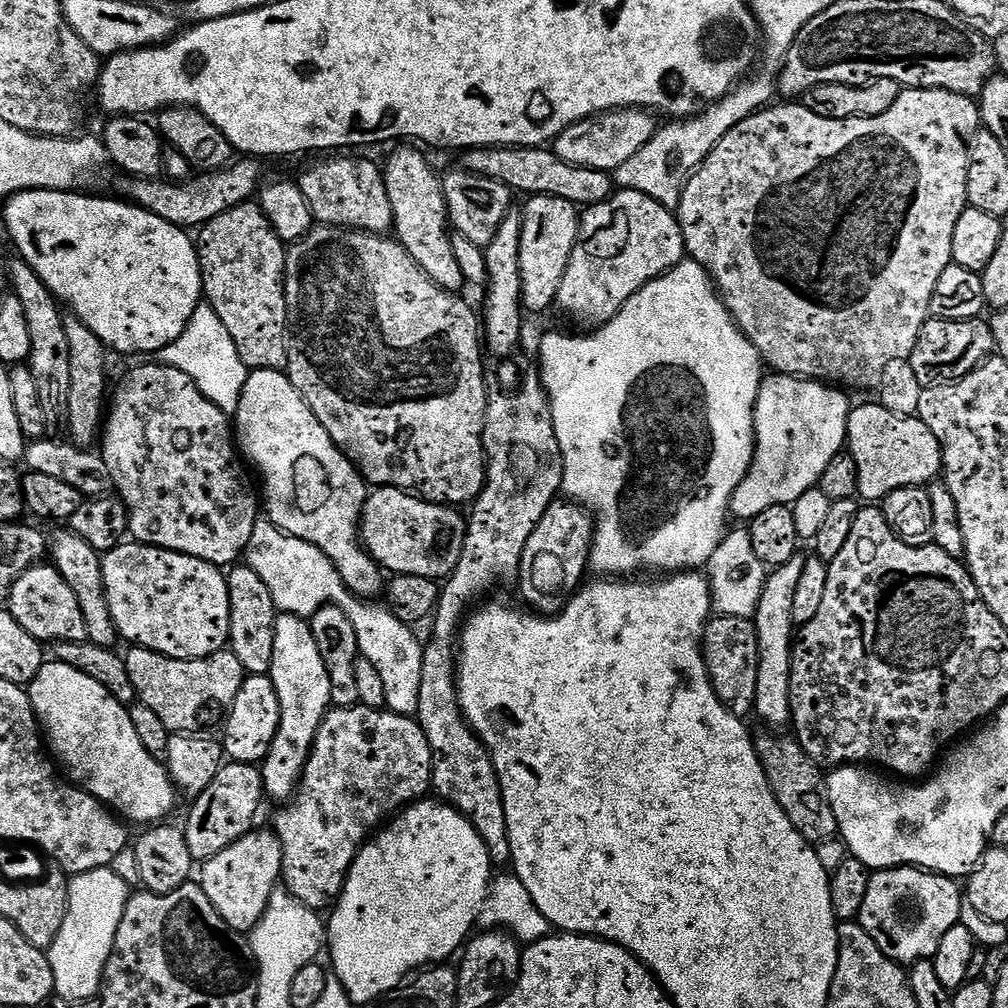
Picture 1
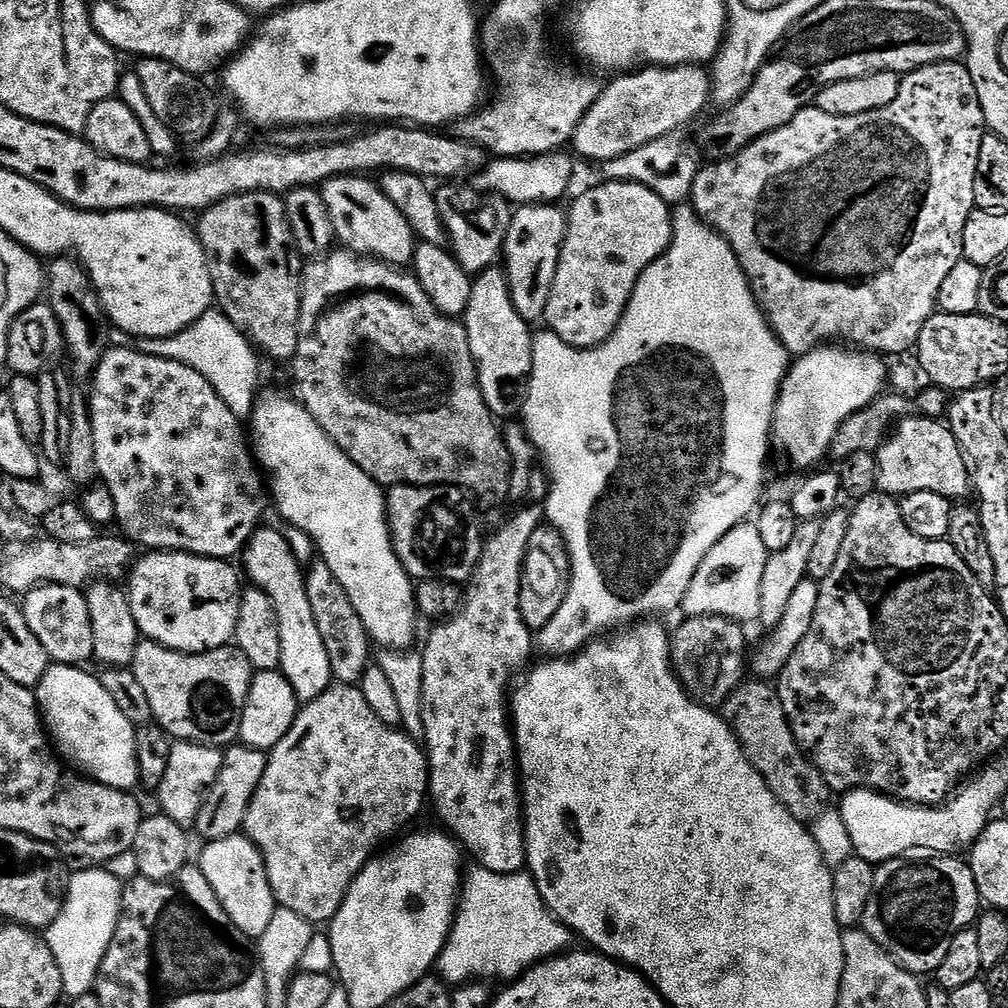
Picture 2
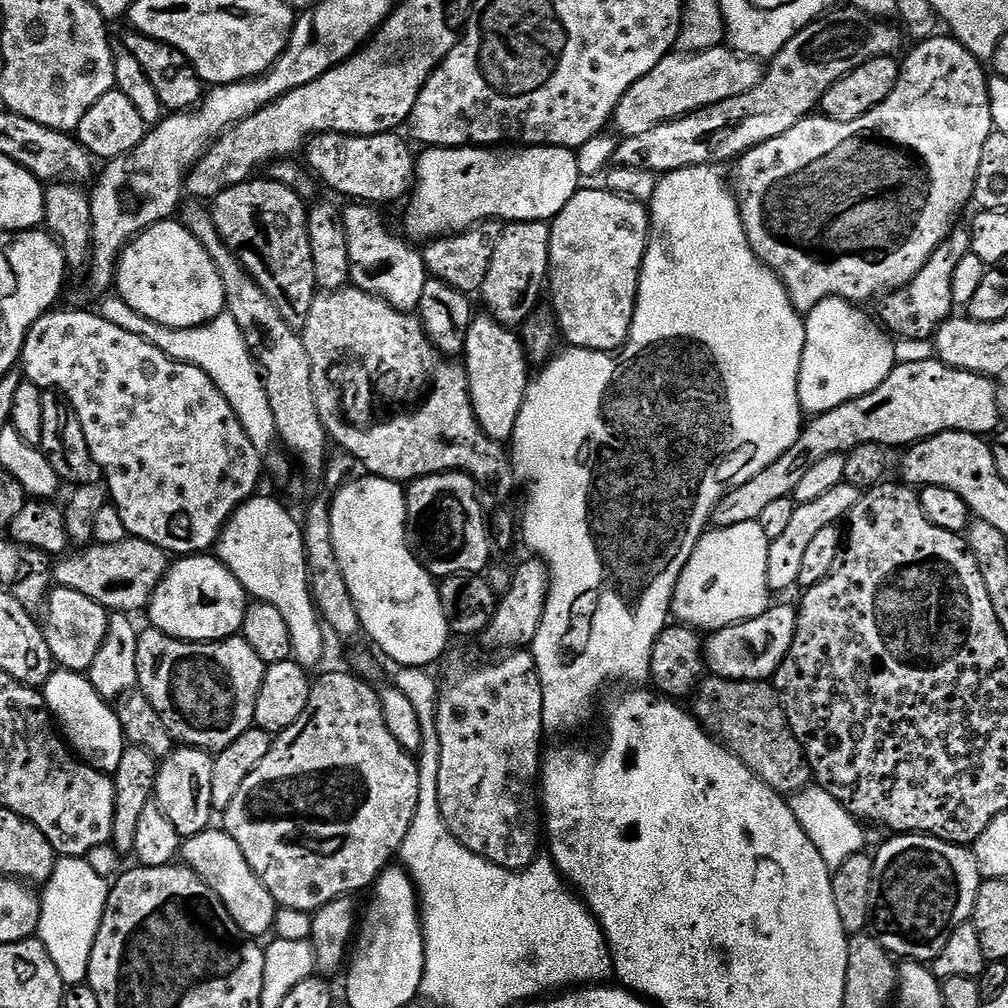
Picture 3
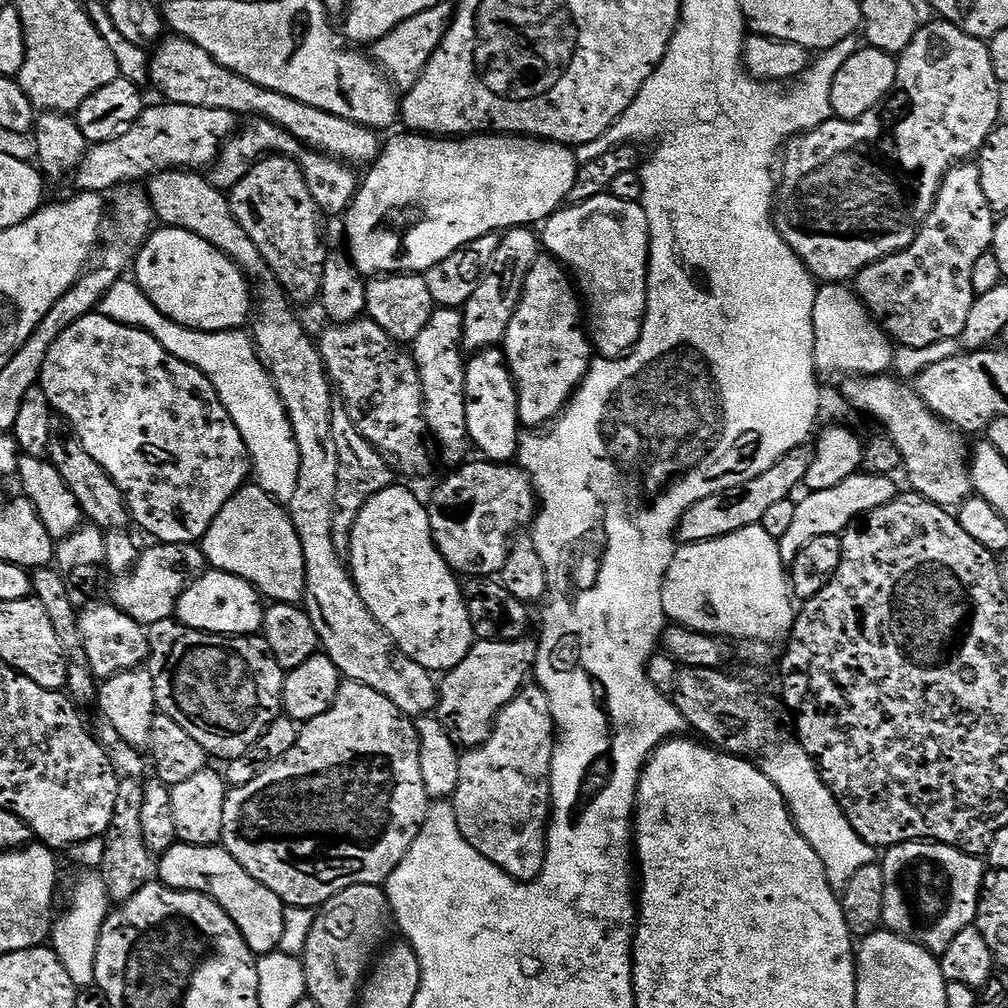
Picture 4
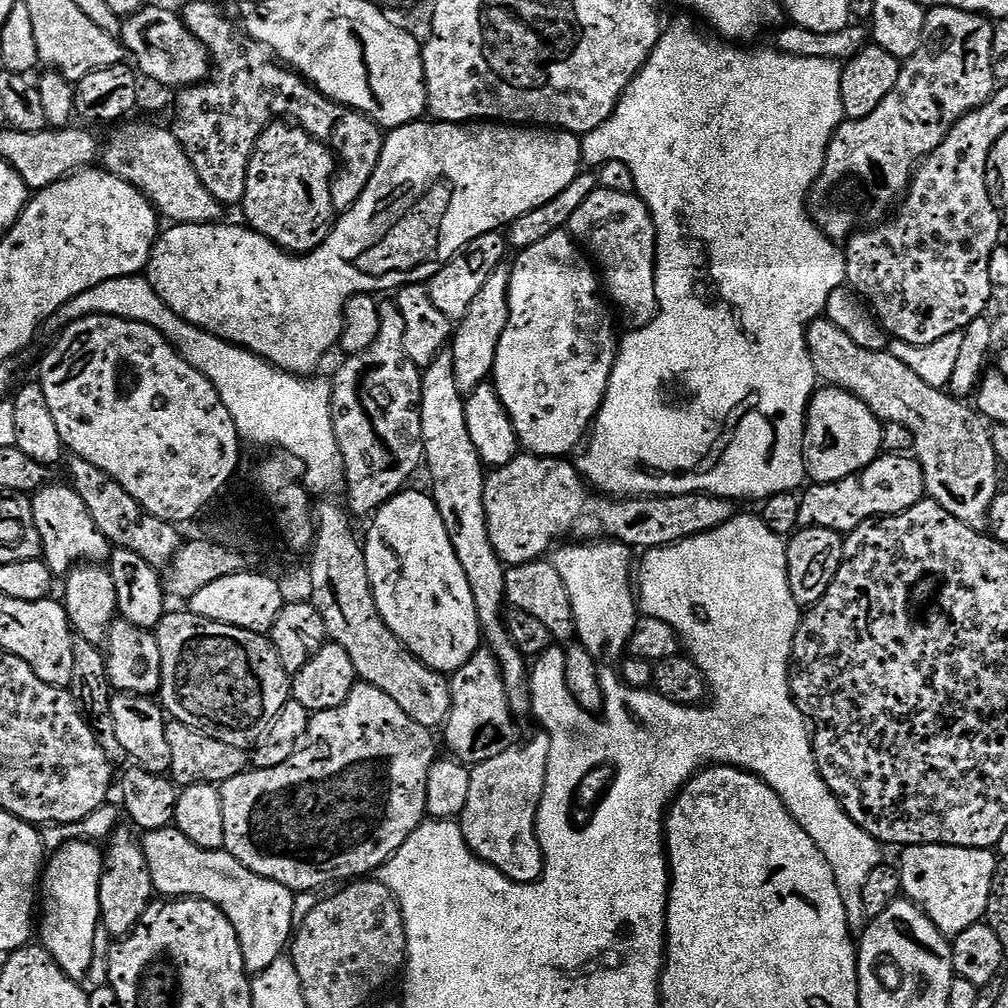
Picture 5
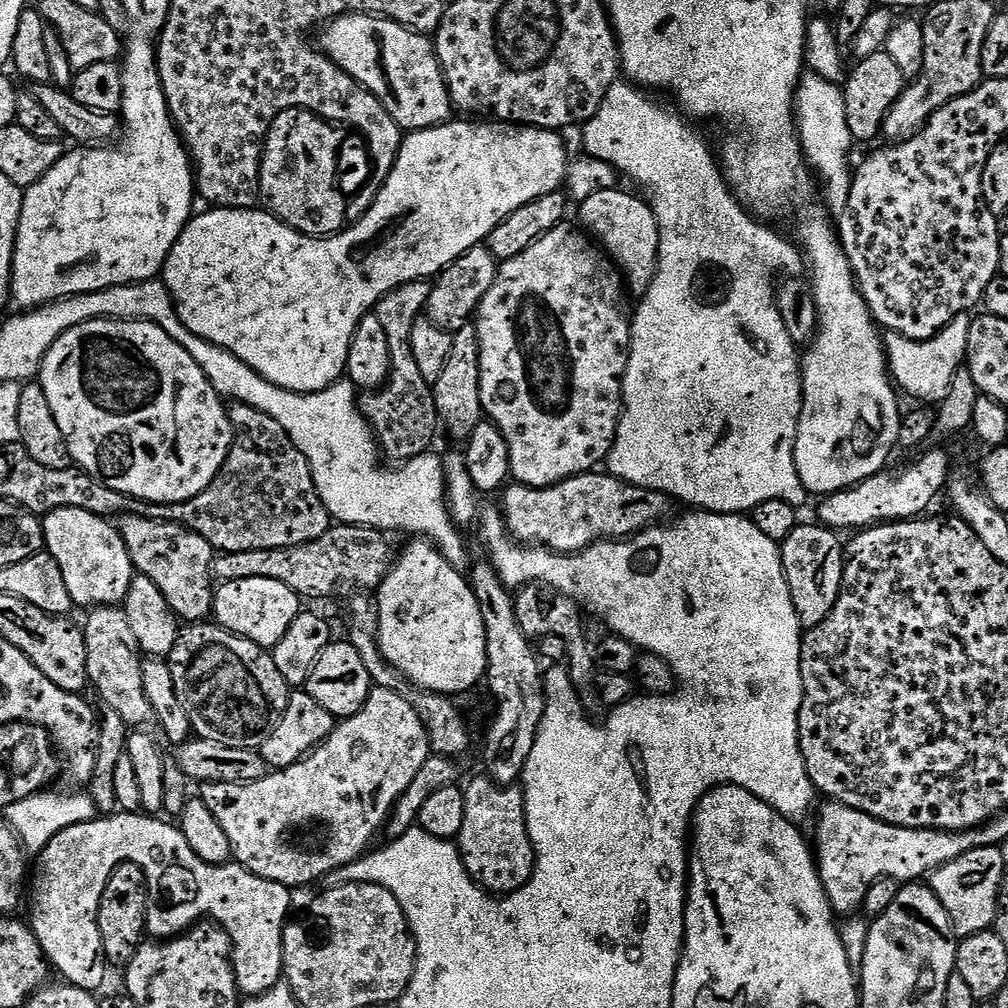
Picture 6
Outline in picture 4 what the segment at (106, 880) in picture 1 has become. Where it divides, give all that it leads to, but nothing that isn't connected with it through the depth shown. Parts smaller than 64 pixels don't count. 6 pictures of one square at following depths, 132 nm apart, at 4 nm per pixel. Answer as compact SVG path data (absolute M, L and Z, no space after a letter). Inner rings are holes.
M103 836L86 838L86 842L73 844L66 852L66 856L69 856L78 867L92 868L92 872L84 872L77 878L76 885L72 888L72 901L68 904L70 911L89 912L92 916L72 916L69 920L57 919L50 933L51 947L62 962L62 966L66 966L66 974L70 974L77 989L91 988L96 983L94 966L98 954L98 938L102 934L102 926L104 925L104 916L101 914L107 913L110 908L104 880L100 877L99 871L96 871L102 866L102 858L105 854L106 846Z

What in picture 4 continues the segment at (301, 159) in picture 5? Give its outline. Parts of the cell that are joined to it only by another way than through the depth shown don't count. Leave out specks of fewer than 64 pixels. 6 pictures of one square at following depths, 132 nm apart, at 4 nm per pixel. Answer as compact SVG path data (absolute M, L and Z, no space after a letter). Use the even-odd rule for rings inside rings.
M265 155L232 188L228 205L242 230L250 234L250 242L258 246L258 254L266 258L266 266L284 285L289 301L296 306L313 303L320 295L330 248L324 245L325 217L306 186L304 171L284 156Z

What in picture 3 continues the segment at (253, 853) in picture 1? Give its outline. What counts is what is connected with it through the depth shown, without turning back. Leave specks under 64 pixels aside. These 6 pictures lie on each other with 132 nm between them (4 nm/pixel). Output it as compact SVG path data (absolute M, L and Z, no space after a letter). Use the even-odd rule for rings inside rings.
M212 826L207 832L187 837L182 844L182 860L187 867L199 874L206 886L214 890L214 894L218 894L230 918L234 918L234 922L246 936L261 938L260 936L273 931L278 911L277 902L268 887L256 877L250 862L246 862L246 854L238 850L238 842L234 842L228 832Z

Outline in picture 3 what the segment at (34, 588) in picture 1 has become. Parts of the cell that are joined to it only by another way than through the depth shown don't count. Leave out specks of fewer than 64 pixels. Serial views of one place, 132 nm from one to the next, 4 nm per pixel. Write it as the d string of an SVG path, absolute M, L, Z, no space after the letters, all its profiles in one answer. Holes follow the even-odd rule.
M53 587L48 593L48 603L42 613L44 637L50 646L53 661L61 669L87 673L108 637L109 615L108 609L94 602L94 598L86 598L86 594L78 594L78 590Z

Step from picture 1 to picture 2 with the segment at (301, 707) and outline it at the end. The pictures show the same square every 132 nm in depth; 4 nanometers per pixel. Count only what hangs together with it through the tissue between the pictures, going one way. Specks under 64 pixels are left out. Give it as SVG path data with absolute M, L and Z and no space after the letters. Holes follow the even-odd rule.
M267 526L261 527L257 532L255 532L248 542L248 547L244 549L242 553L242 561L244 560L243 571L246 573L248 571L248 576L255 587L260 588L266 594L270 594L270 598L274 602L274 610L278 610L278 634L282 634L282 662L279 666L279 671L284 673L284 677L290 682L290 686L294 686L294 694L302 702L307 702L318 698L323 694L328 688L331 688L334 681L332 679L332 671L330 670L330 657L326 655L326 645L322 642L322 634L318 634L318 625L314 623L314 613L310 610L310 598L306 598L306 586L304 585L304 578L306 575L305 569L302 567L301 561L297 560L296 553L294 551L293 545L288 545L288 540L280 532L275 532L272 528L267 528Z

